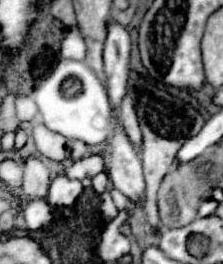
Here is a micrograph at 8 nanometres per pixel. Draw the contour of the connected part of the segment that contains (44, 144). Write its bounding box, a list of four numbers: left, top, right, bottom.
[33,124,71,162]

